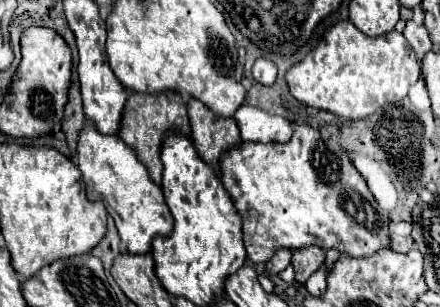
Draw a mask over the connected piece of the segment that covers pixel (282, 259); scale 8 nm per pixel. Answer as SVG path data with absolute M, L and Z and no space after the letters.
M280 248L278 252L274 252L274 256L266 262L266 272L270 274L270 276L276 276L276 274L280 274L288 264L290 264L290 250L284 250L284 248Z

